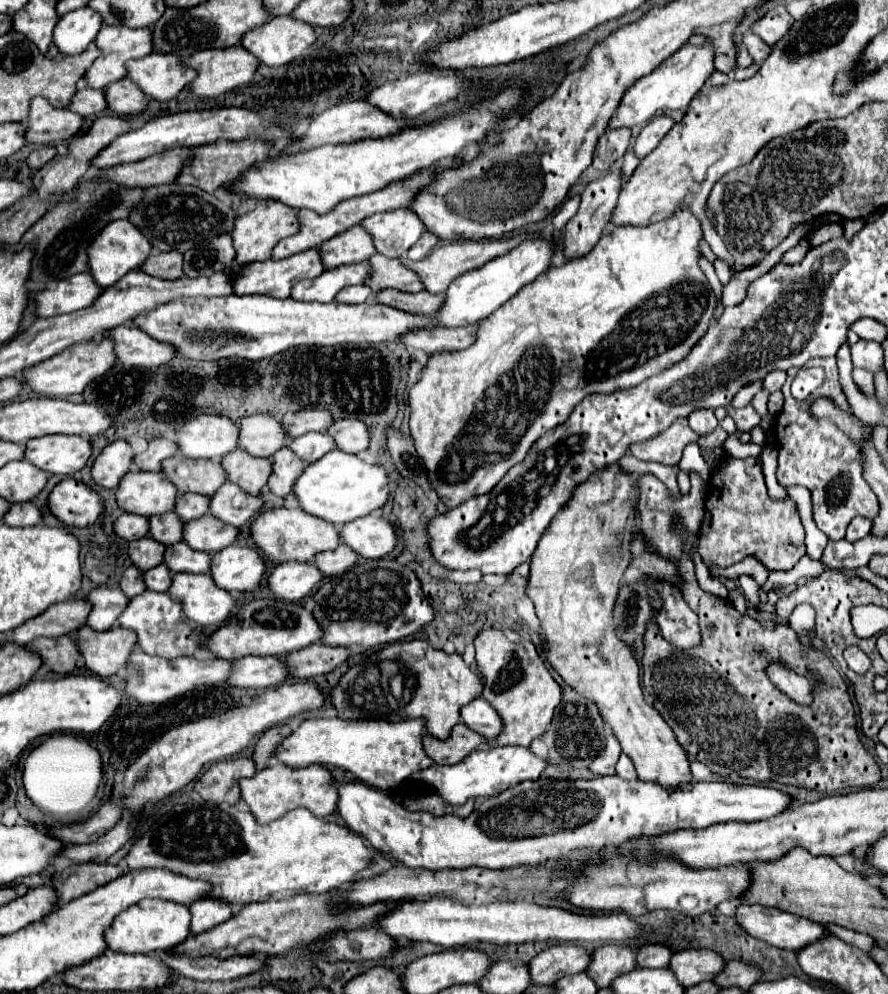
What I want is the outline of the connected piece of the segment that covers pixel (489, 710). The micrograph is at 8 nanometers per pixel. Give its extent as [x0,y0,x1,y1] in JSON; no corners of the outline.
[460,698,502,740]

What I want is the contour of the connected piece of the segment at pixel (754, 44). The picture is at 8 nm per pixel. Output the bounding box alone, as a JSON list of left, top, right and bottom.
[742,32,770,64]

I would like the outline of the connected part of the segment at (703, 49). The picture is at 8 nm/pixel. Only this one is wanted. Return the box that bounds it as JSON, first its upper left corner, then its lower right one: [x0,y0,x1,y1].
[608,42,714,128]

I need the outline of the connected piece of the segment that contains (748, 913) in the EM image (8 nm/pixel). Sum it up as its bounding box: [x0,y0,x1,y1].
[734,904,828,950]

